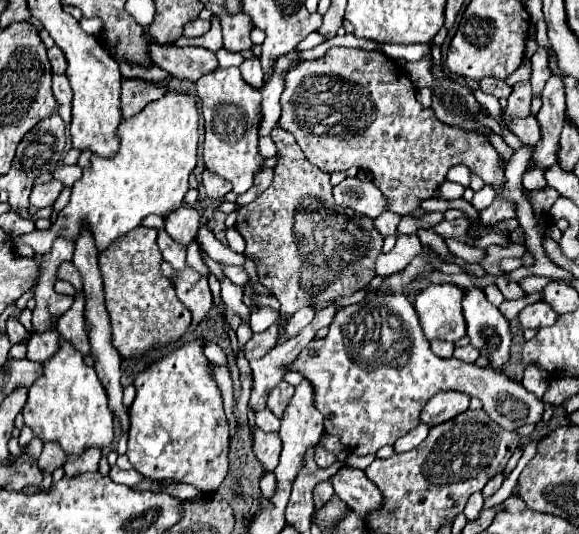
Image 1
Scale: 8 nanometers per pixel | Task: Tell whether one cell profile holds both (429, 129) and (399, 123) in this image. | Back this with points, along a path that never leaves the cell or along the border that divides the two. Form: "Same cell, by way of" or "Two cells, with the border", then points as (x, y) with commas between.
Same cell, by way of (414, 122)

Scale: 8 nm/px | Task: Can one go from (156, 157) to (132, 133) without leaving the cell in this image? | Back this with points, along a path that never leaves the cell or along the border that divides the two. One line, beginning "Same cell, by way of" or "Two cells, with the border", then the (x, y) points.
Same cell, by way of (140, 147)

